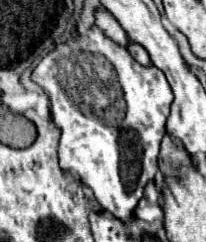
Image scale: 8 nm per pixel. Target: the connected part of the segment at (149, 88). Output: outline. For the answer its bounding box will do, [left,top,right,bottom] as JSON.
[30,25,172,221]

